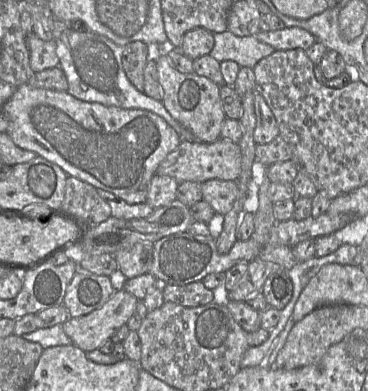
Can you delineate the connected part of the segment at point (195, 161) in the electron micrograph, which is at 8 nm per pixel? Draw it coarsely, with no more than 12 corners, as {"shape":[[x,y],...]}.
{"shape":[[181,141],[156,175],[236,181],[238,143]]}

